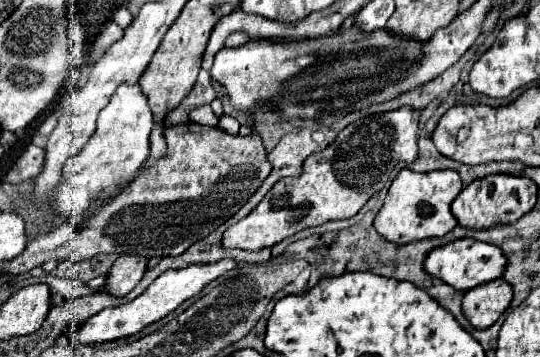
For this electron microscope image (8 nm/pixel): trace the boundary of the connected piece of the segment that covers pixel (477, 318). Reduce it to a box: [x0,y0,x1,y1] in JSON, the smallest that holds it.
[463,280,513,330]

